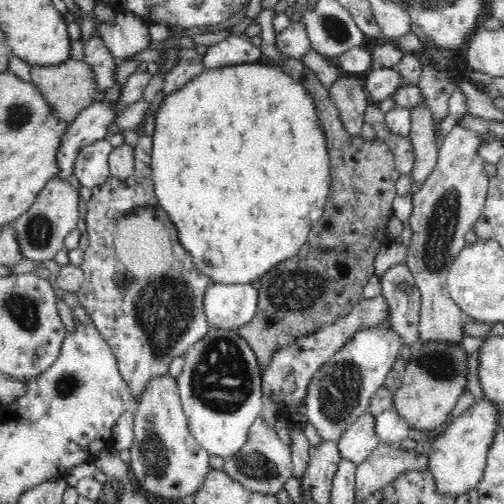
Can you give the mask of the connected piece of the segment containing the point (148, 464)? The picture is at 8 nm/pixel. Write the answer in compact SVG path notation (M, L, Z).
M170 374L152 378L133 409L134 441L130 470L140 487L166 502L182 502L204 484L210 455L192 437L179 397L177 380Z

